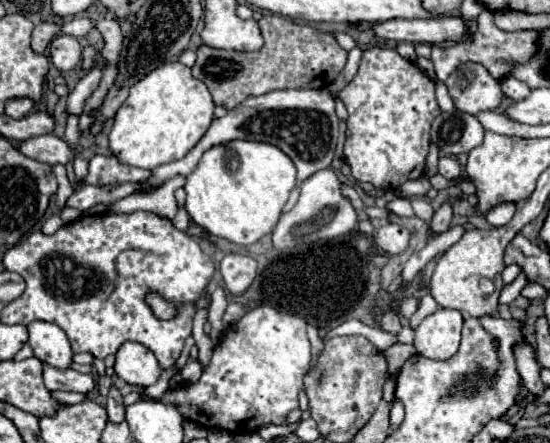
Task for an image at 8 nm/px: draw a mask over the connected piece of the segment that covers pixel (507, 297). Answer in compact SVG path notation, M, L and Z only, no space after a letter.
M521 272L511 284L507 284L507 286L503 288L503 292L501 292L501 296L499 296L499 302L501 302L501 304L511 304L511 302L521 294L521 290L523 290L527 284L529 284L529 278Z

